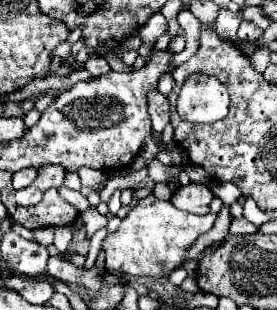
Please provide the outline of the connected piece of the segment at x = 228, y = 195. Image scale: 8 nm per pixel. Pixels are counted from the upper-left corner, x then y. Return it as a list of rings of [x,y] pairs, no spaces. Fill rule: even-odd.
[[[219,182],[212,187],[212,192],[228,206],[242,196],[240,189],[231,182]]]

